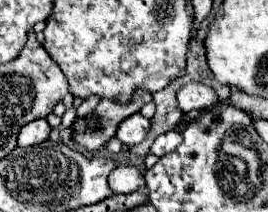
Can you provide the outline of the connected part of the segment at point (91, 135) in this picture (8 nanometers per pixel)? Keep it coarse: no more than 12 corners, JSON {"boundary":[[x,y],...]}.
{"boundary":[[134,91],[126,107],[100,99],[92,115],[74,121],[76,145],[98,151],[116,127],[150,101]]}

